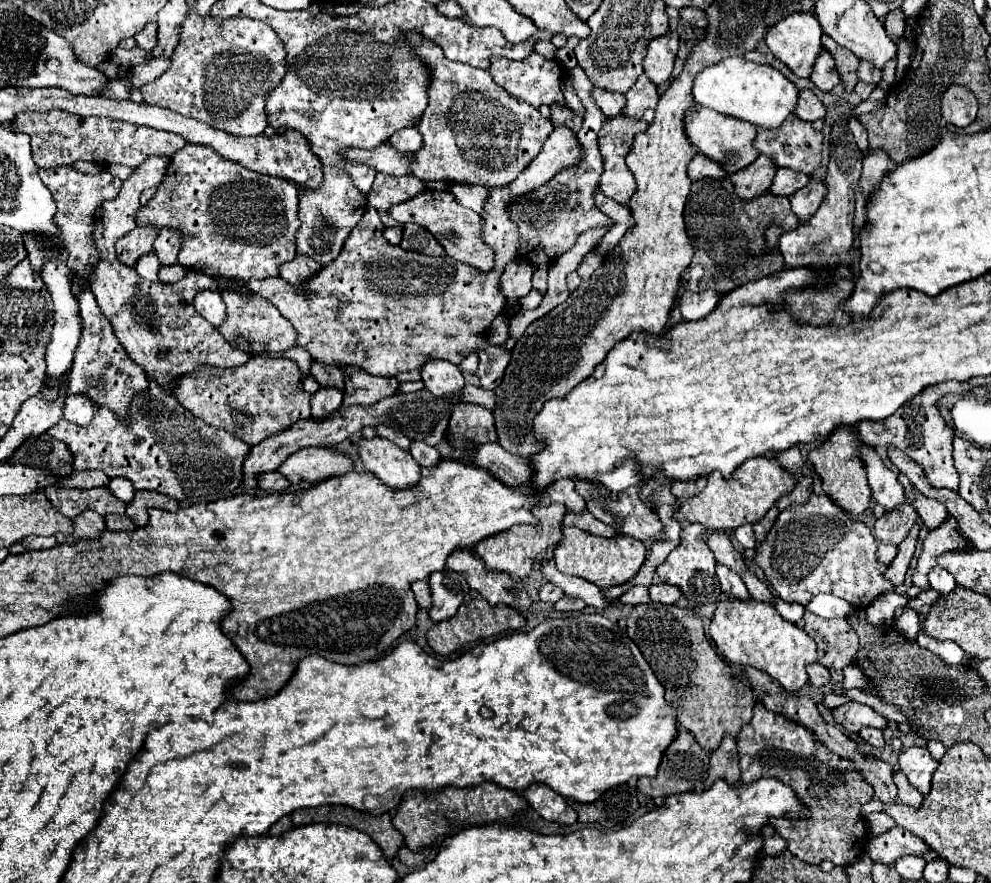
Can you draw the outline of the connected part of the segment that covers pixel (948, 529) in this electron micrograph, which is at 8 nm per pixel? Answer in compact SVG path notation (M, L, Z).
M948 515L948 519L940 527L930 531L928 537L924 539L924 549L922 549L922 555L918 559L918 567L912 575L912 583L922 587L922 589L930 589L928 571L932 569L932 565L936 565L936 557L946 553L946 551L968 549L968 547L972 547L972 541L968 541L960 533L956 519L952 515Z

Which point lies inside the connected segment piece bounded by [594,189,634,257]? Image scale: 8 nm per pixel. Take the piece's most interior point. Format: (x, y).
(622, 221)

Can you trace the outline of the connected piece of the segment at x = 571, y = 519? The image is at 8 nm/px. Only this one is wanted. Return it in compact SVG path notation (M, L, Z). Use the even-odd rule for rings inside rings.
M566 511L564 521L566 527L580 527L592 535L598 537L614 537L614 529L610 529L608 525L604 525L602 521L598 521L590 511L582 511L582 513L574 513L574 511Z

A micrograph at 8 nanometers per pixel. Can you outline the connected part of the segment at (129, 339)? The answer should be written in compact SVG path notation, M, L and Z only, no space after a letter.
M124 187L116 199L104 201L100 205L102 211L96 217L98 225L94 225L94 245L100 259L90 273L90 287L98 301L98 307L112 323L114 333L126 349L128 357L144 369L148 381L158 383L168 393L172 393L174 383L182 375L200 371L206 365L228 369L246 363L250 357L232 347L214 325L210 325L204 317L196 313L192 305L192 299L198 291L218 289L218 283L212 277L188 271L182 281L174 285L164 285L160 281L142 279L134 269L122 265L116 259L114 243L136 227L136 217L126 217L134 209L134 197L136 189Z

